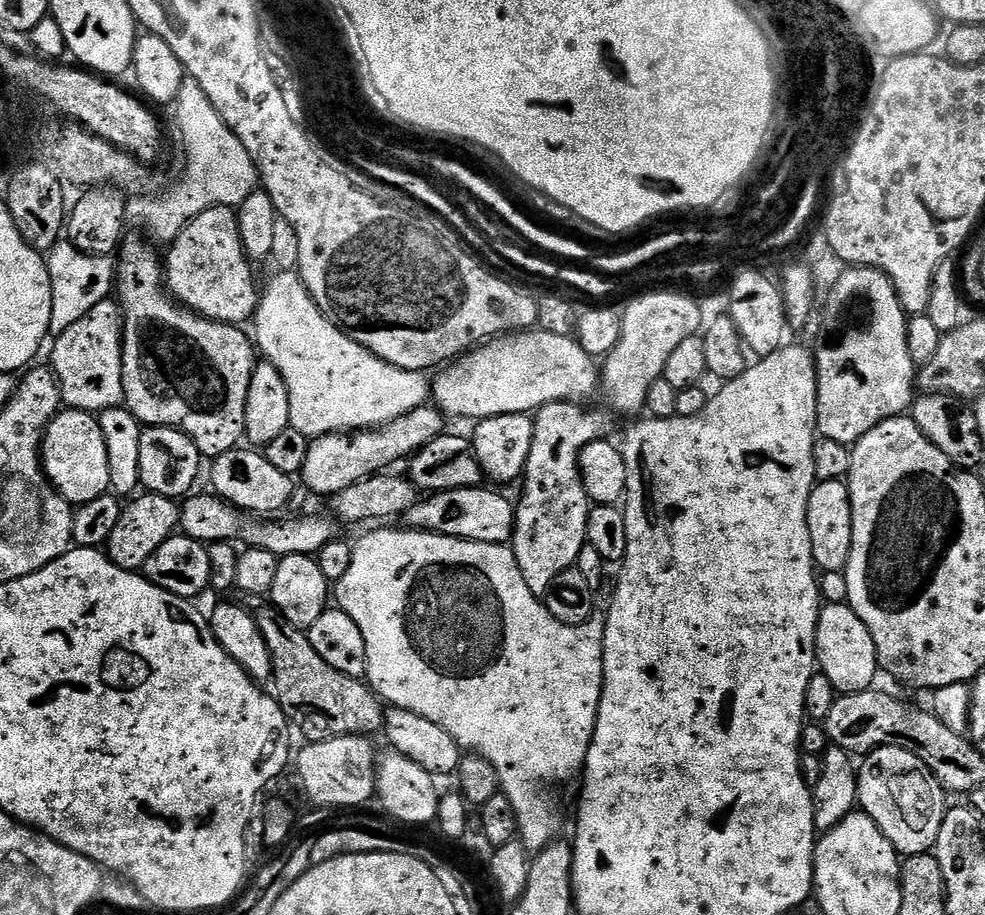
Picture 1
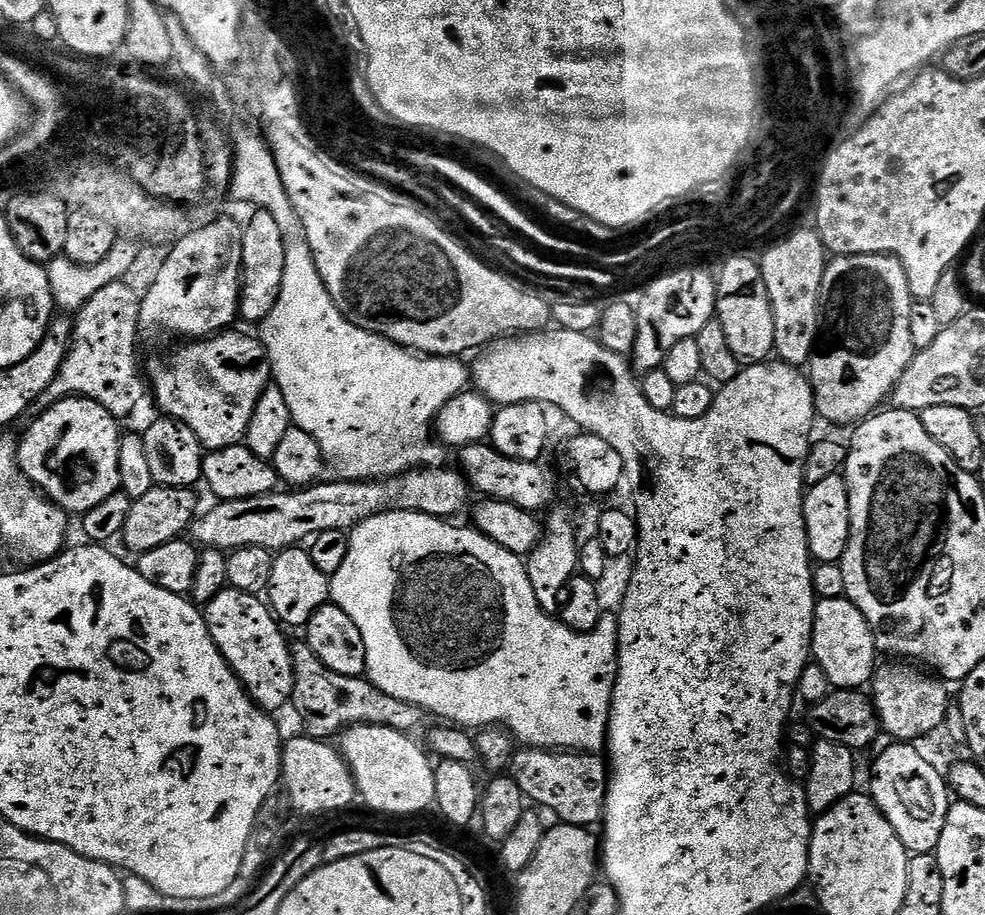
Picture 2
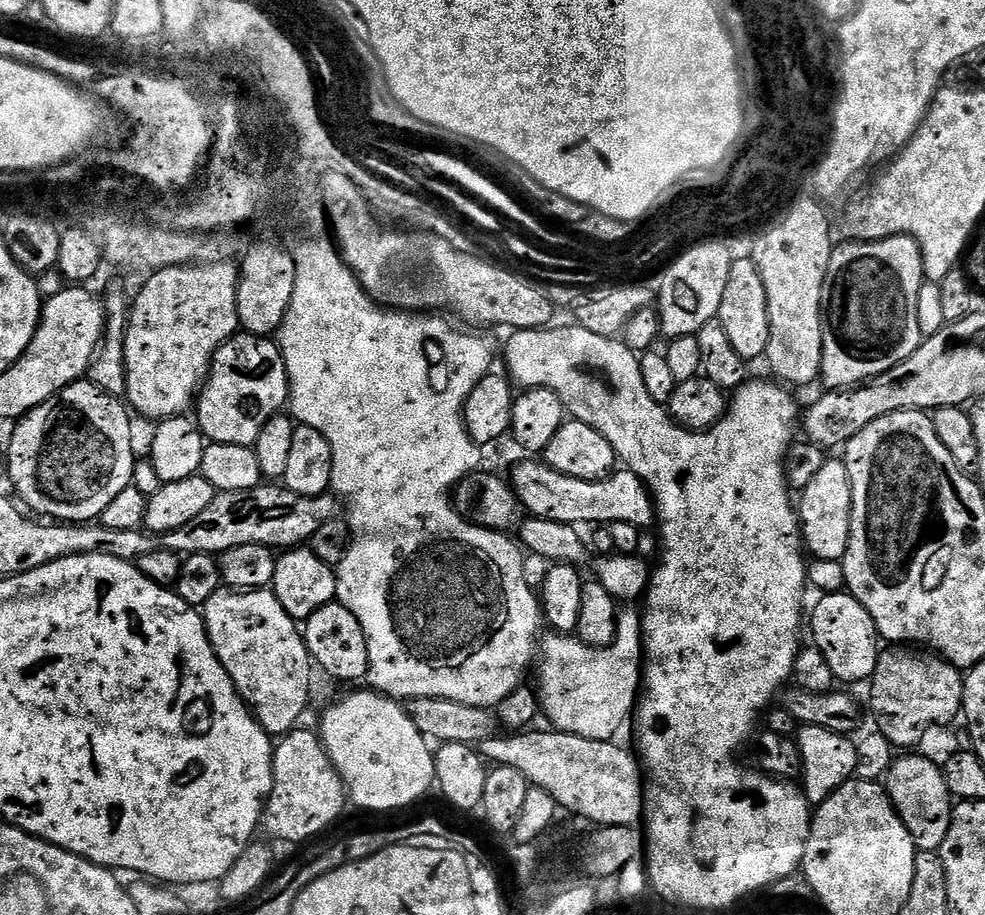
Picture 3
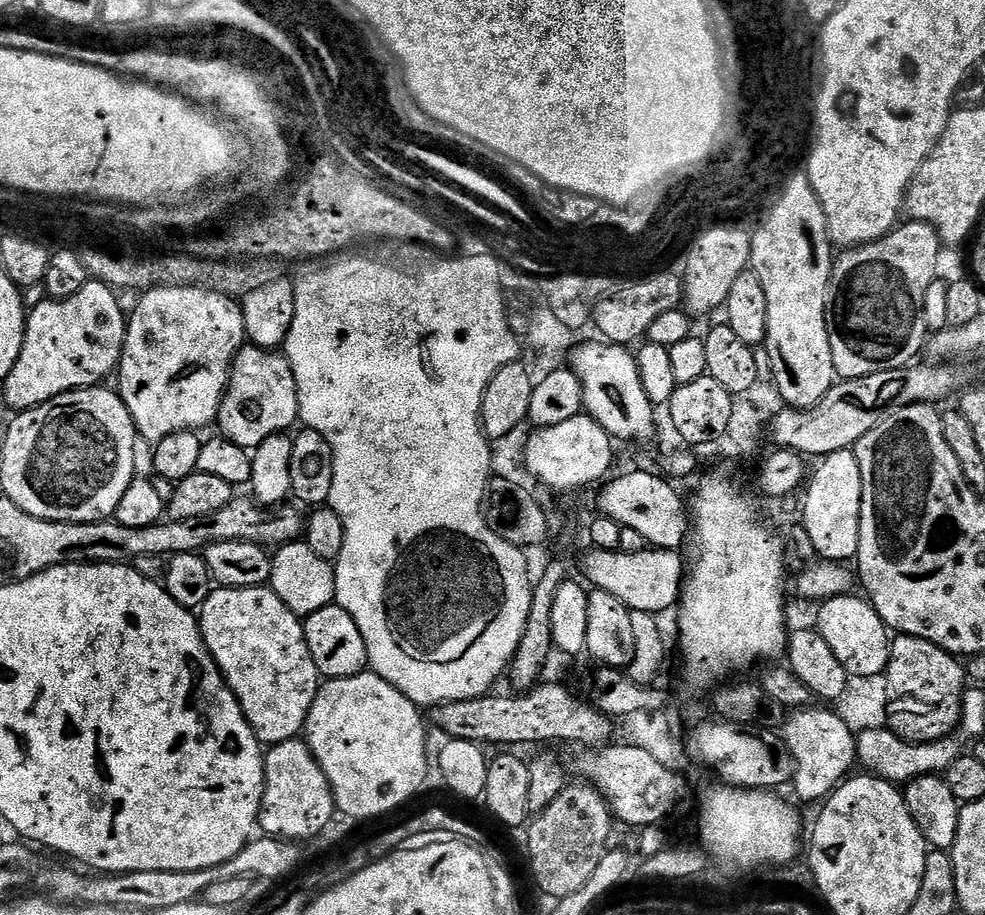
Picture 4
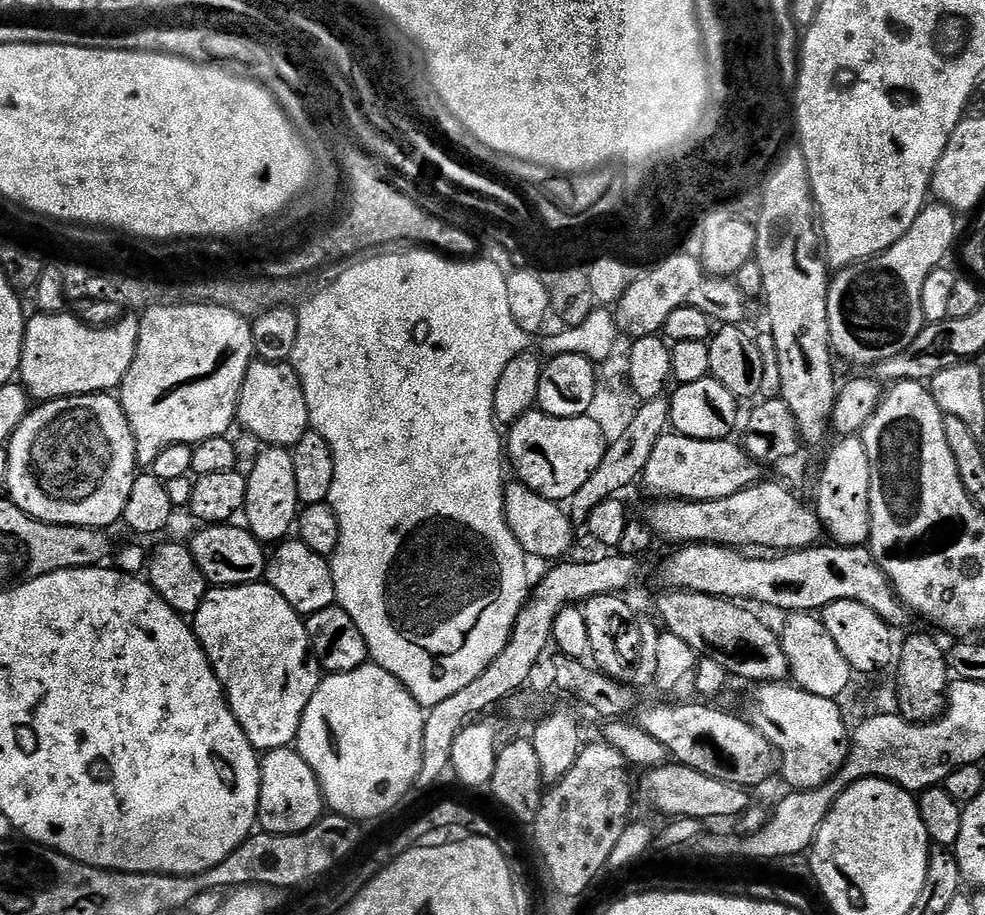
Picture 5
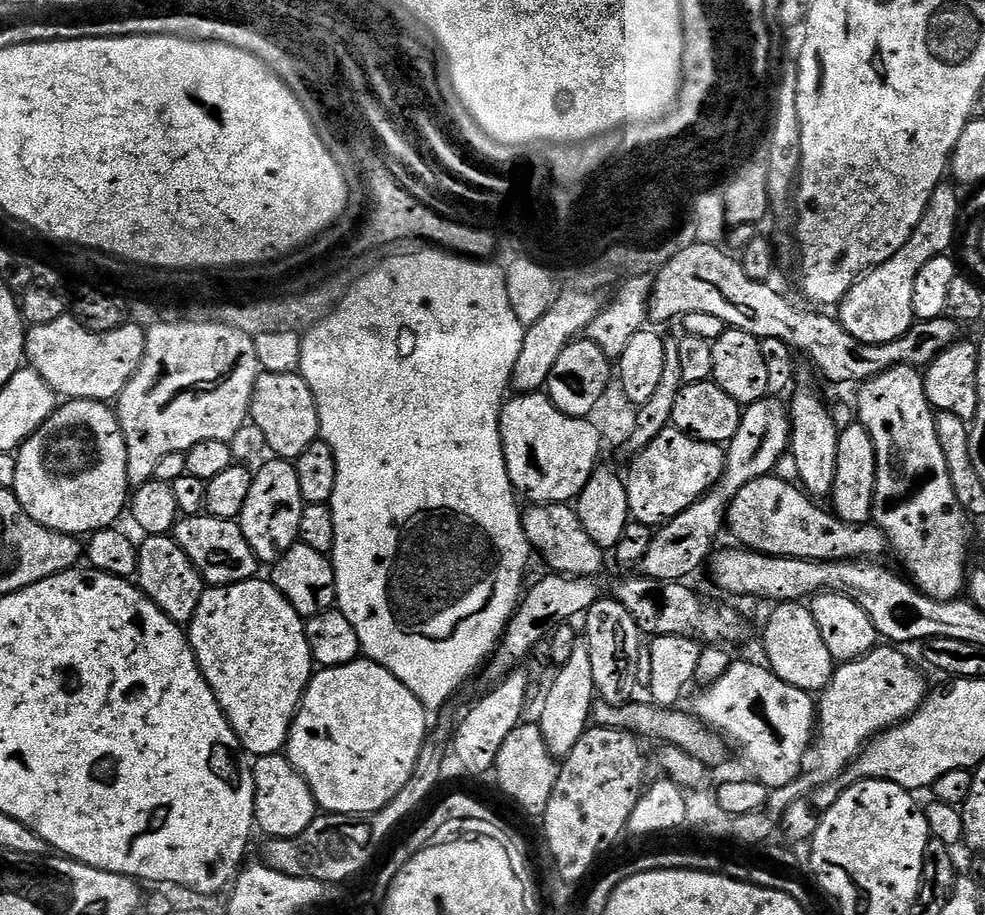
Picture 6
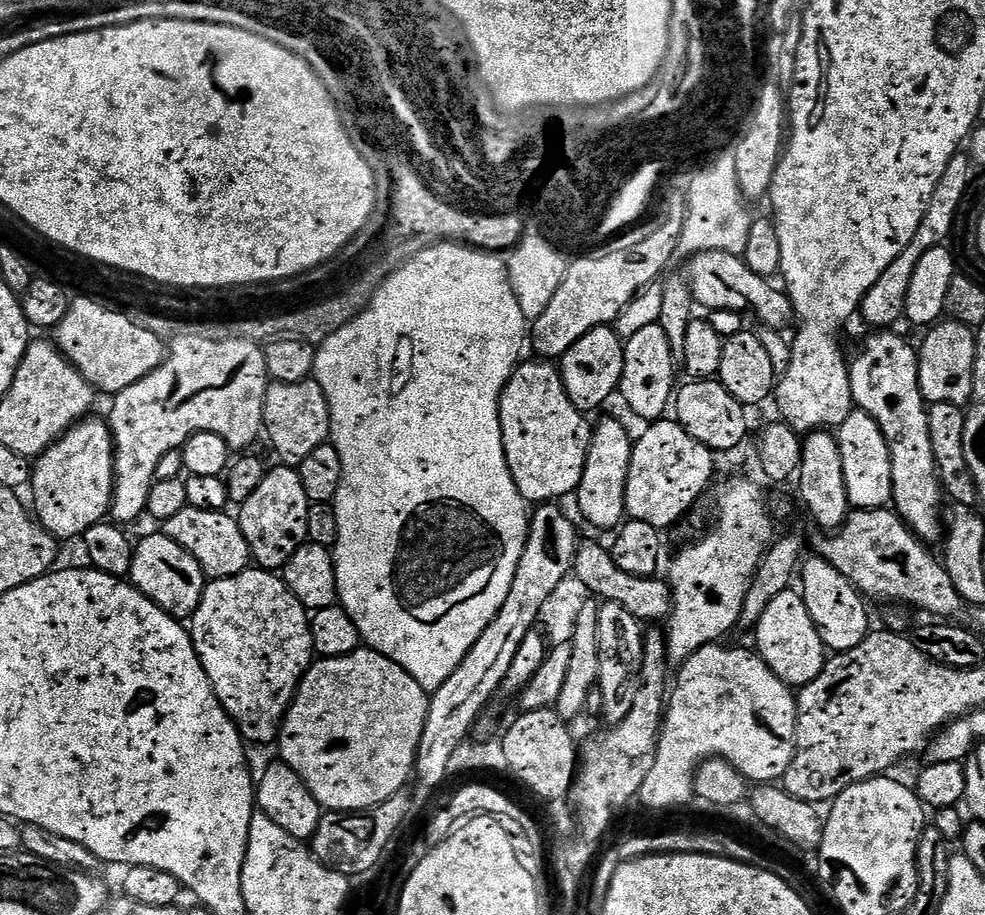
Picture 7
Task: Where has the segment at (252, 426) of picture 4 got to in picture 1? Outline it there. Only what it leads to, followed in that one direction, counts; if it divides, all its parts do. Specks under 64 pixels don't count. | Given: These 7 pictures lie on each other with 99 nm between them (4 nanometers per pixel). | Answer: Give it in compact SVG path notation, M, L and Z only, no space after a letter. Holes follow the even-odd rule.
M125 235L118 249L118 267L115 269L115 291L118 295L118 303L123 312L123 346L124 365L122 366L122 378L125 380L124 404L134 413L141 422L141 425L154 428L176 428L184 432L198 446L201 457L215 458L226 454L232 448L237 447L244 440L244 427L246 426L246 394L250 394L250 378L254 374L258 363L258 352L254 347L254 340L243 331L243 327L235 324L223 324L217 320L207 320L205 316L199 316L197 312L181 306L166 291L166 268L162 263L162 256L156 253L155 243L143 240L140 236Z

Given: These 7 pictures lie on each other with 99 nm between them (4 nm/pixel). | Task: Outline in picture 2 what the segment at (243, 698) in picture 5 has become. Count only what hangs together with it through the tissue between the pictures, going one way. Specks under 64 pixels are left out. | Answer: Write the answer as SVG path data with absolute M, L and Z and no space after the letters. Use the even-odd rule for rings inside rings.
M229 586L207 604L203 613L214 646L218 646L245 692L265 712L276 714L283 704L287 705L292 699L294 666L292 648L284 637L285 629L271 607L259 595Z

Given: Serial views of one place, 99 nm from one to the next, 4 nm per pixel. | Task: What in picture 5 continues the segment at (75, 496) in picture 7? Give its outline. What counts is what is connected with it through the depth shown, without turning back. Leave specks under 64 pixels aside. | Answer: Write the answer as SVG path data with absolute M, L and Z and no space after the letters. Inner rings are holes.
M93 394L91 396L64 396L61 400L46 400L37 403L28 413L28 417L14 430L11 440L7 445L10 454L10 470L8 471L7 495L28 516L41 520L47 524L69 524L83 528L111 529L111 524L119 525L124 518L126 502L130 499L130 490L134 490L134 482L138 475L136 462L136 443L134 434L130 430L130 422L126 418L124 408L119 399L112 394Z

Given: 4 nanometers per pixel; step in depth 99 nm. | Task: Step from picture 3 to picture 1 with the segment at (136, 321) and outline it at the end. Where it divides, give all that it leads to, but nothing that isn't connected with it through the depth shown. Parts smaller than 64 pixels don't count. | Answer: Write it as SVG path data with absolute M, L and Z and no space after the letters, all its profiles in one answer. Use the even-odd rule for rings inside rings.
M231 207L210 208L198 214L178 234L166 252L166 288L183 307L205 316L207 320L217 320L223 324L243 325L251 321L259 306L261 289L256 289L256 276L252 273L253 261L248 259L242 246L238 215Z

